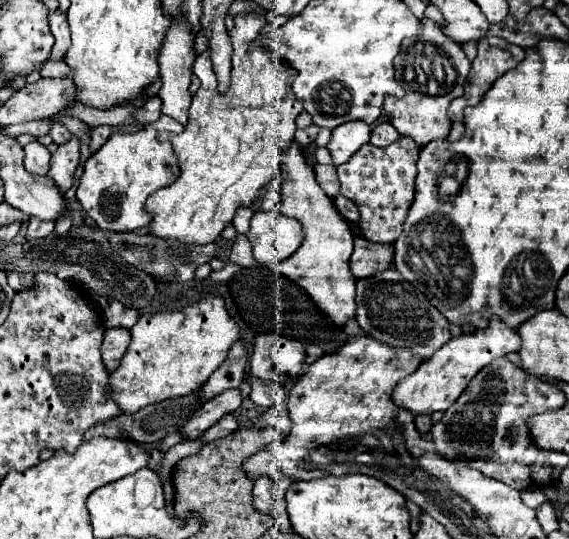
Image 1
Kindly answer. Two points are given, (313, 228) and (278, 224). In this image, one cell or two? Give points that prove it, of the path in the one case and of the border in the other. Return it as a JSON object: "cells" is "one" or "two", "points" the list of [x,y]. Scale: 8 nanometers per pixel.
{"cells":"two","points":[[276,266],[280,262],[287,260],[290,256],[293,256],[294,252],[302,245],[304,239],[303,228],[300,222],[282,214],[277,209]]}

